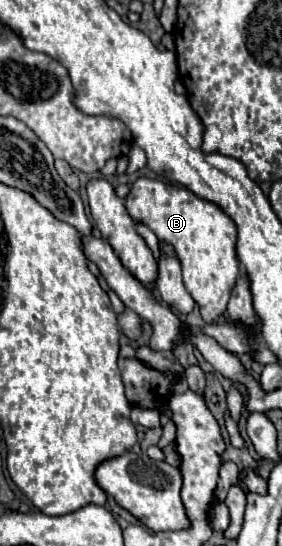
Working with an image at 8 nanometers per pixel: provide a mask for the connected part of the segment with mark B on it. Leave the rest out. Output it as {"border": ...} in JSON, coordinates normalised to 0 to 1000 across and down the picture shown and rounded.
{"border":[[[489,326],[468,337],[440,377],[475,407],[518,410],[567,443],[617,454],[645,487],[652,524],[667,538],[709,560],[709,579],[723,582],[723,590],[759,590],[801,568],[809,546],[851,502],[851,484],[830,462],[830,407],[766,374],[688,359],[667,344],[539,326]]]}

